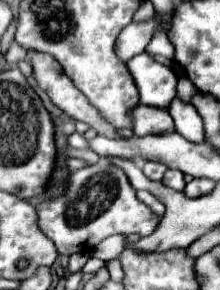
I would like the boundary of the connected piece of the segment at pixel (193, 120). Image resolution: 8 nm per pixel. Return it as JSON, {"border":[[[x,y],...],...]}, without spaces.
{"border":[[[176,98],[176,102],[172,102],[172,106],[168,106],[168,112],[174,118],[174,126],[176,126],[178,134],[188,138],[190,142],[204,140],[202,118],[190,102],[182,102],[180,98]]]}

